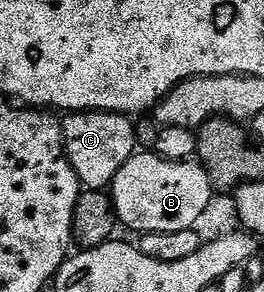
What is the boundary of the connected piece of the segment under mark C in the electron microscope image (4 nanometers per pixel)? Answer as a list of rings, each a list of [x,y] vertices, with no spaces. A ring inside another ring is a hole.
[[[89,111],[87,113],[68,113],[62,121],[64,131],[64,156],[74,167],[81,186],[88,191],[104,191],[109,188],[118,175],[118,171],[137,152],[136,129],[132,126],[133,118],[122,113],[102,113]]]

